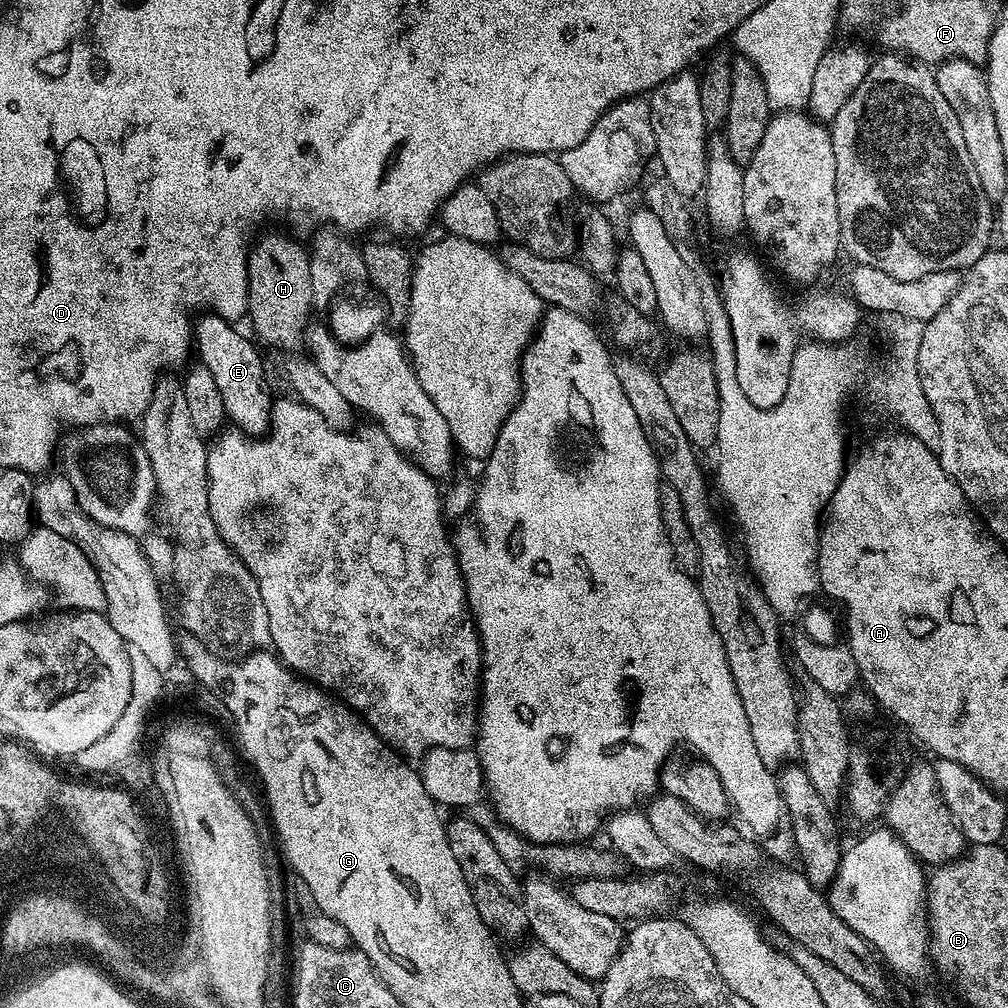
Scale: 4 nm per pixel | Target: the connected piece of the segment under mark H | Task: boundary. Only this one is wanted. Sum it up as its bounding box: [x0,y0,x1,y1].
[247,232,314,350]

